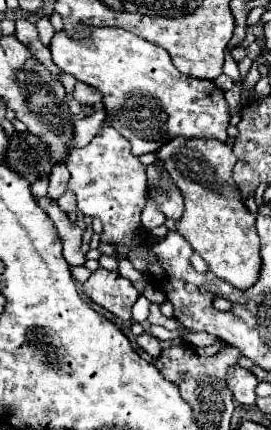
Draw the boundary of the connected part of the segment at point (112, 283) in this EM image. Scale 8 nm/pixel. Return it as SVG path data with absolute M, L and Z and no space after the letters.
M98 269L90 275L90 279L84 283L84 293L88 299L124 321L132 319L130 309L140 297L138 289L126 277L106 269Z

